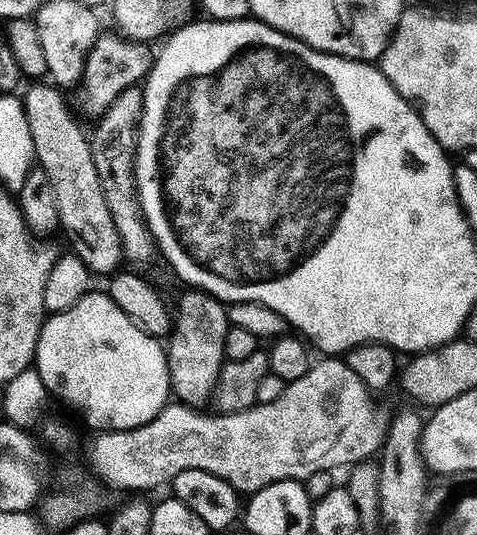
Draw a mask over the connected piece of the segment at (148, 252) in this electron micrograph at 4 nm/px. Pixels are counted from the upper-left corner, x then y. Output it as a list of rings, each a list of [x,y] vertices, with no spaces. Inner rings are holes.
[[[132,85],[95,122],[96,130],[90,133],[94,167],[98,167],[98,183],[102,183],[102,195],[110,207],[114,227],[118,227],[120,242],[124,245],[124,256],[136,265],[148,265],[157,260],[158,250],[148,225],[140,214],[140,204],[136,202],[136,180],[134,179],[134,159],[136,158],[136,128],[140,126],[144,90],[140,85]]]

